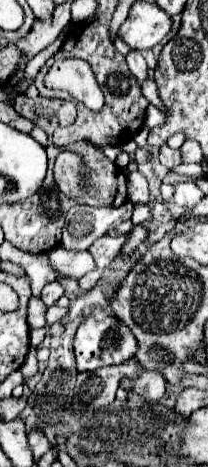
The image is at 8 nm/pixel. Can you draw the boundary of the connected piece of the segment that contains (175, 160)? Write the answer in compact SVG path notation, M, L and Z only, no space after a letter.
M164 143L164 145L160 147L158 159L160 159L160 163L162 163L166 169L172 169L172 167L176 167L176 165L182 163L182 151L180 151L180 149L172 149L172 147L168 147L168 145Z

